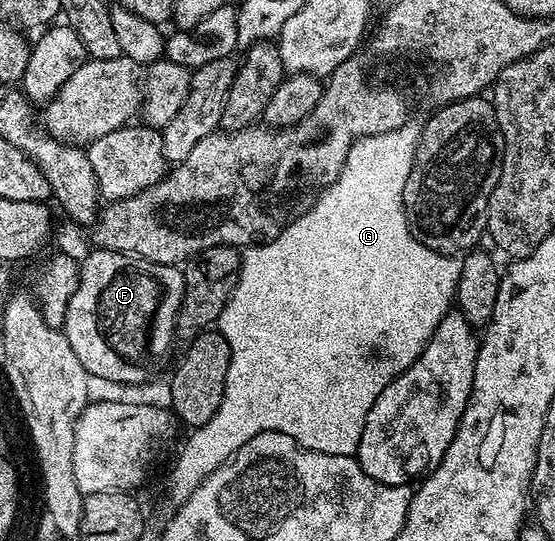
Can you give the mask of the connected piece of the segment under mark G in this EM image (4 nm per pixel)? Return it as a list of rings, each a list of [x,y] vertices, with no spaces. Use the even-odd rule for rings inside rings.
[[[406,123],[400,129],[387,131],[370,137],[360,137],[351,147],[347,155],[347,163],[333,183],[321,192],[316,203],[302,213],[300,217],[293,218],[288,225],[273,241],[254,243],[241,253],[241,274],[237,280],[235,291],[231,299],[223,307],[221,318],[215,322],[216,328],[227,339],[227,347],[231,347],[231,363],[227,367],[227,379],[223,387],[223,401],[219,403],[219,411],[211,415],[211,419],[205,425],[196,426],[193,433],[185,441],[173,470],[169,473],[169,494],[165,501],[170,507],[176,507],[187,503],[189,494],[211,475],[223,462],[229,461],[251,439],[255,439],[257,433],[263,431],[279,431],[283,435],[291,435],[303,447],[311,451],[323,451],[327,455],[354,456],[359,447],[359,439],[363,435],[363,423],[367,419],[367,411],[379,399],[383,387],[387,387],[407,367],[419,359],[419,355],[425,349],[425,344],[431,339],[435,327],[445,318],[451,309],[451,289],[445,285],[437,285],[437,261],[438,254],[432,251],[409,229],[409,220],[405,218],[405,204],[403,203],[403,187],[407,187],[407,179],[411,175],[411,167],[417,150],[419,136],[418,126]]]

